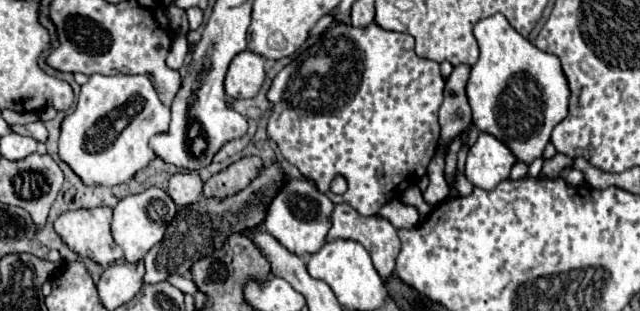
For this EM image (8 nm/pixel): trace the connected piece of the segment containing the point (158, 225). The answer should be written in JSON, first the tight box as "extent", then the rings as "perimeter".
{"extent":[111,187,177,263],"perimeter":[[[151,187],[139,195],[129,195],[123,201],[119,201],[119,205],[113,209],[111,231],[115,243],[123,249],[127,263],[143,259],[145,253],[163,239],[163,233],[171,219],[175,217],[175,211],[177,211],[175,203],[171,203],[171,197],[159,187]]]}

